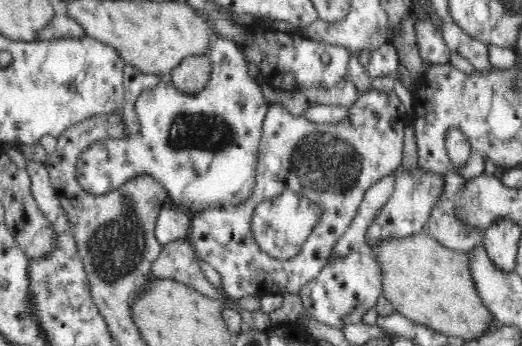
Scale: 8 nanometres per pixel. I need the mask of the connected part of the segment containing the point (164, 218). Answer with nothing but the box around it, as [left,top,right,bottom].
[153,206,191,248]

